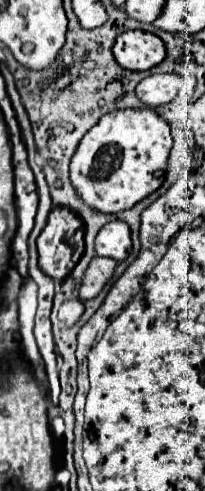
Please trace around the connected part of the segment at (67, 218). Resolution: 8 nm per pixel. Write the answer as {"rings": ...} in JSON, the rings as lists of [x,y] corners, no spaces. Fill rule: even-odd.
{"rings":[[[54,206],[46,228],[38,236],[38,264],[44,274],[64,280],[84,254],[84,222],[68,210]]]}

